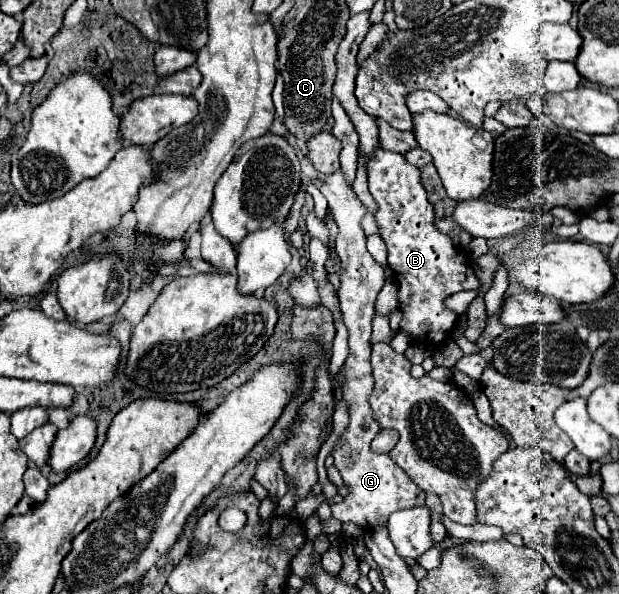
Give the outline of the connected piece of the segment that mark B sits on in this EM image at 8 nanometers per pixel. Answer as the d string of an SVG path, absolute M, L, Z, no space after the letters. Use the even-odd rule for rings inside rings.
M376 147L376 155L368 161L368 187L378 203L376 217L380 235L386 241L388 263L400 287L398 299L404 315L400 329L414 335L412 341L416 343L438 345L456 323L456 315L444 307L444 299L458 291L477 290L480 283L452 239L436 229L434 211L428 203L418 167L412 167L400 153Z

